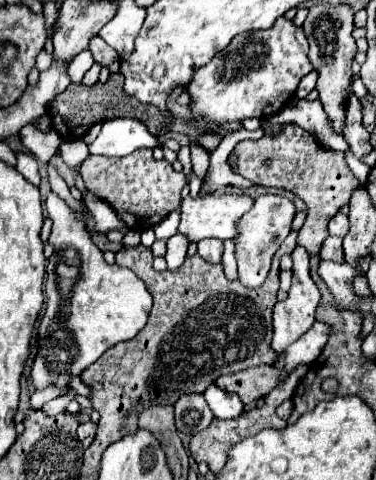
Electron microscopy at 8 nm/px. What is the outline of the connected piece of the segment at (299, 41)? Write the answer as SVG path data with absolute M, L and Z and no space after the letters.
M283 16L267 30L253 30L235 36L225 50L193 74L193 80L187 86L193 118L229 124L255 116L261 118L265 114L277 114L295 96L299 80L311 72L307 52L309 44L303 28Z

